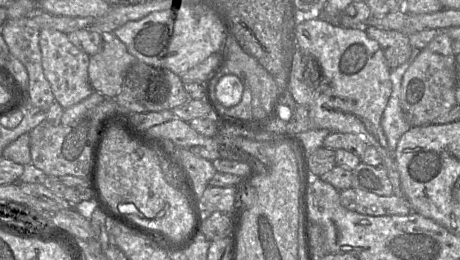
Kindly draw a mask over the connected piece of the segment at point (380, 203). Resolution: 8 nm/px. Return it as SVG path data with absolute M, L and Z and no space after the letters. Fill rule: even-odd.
M356 188L339 190L340 202L348 210L369 216L408 215L412 208L405 197L379 196Z

